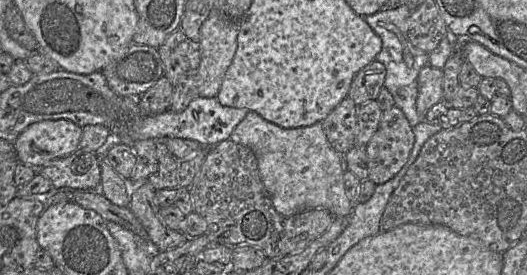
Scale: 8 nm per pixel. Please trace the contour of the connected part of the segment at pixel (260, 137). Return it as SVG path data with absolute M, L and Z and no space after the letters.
M248 111L229 139L253 151L263 186L273 207L282 216L291 216L305 209L322 208L334 217L349 217L354 203L345 191L341 167L343 154L329 144L321 123L283 128L254 111Z

